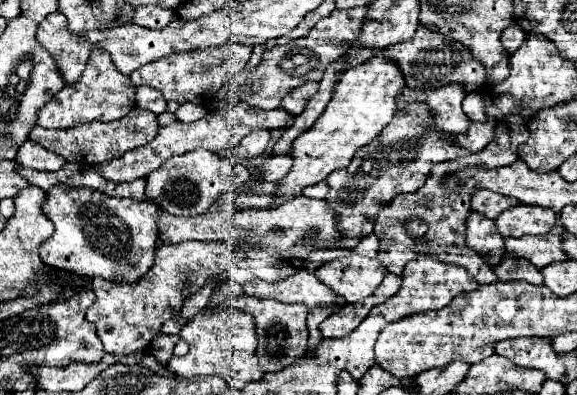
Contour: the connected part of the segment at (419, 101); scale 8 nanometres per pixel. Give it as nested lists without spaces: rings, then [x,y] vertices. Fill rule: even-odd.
[[[450,83],[450,85],[438,87],[438,89],[418,89],[418,91],[406,87],[398,95],[398,109],[404,113],[396,113],[394,121],[390,121],[390,125],[374,141],[370,141],[370,145],[360,149],[346,169],[334,171],[326,179],[326,183],[330,185],[330,193],[328,193],[326,201],[340,217],[338,229],[344,237],[342,247],[354,247],[358,243],[358,239],[370,235],[374,229],[376,215],[378,215],[376,211],[384,203],[392,201],[398,195],[418,191],[424,185],[424,181],[428,179],[434,163],[450,161],[460,155],[468,155],[466,149],[456,147],[444,135],[428,133],[422,127],[424,117],[430,111],[434,111],[436,113],[434,123],[440,131],[446,131],[450,135],[466,133],[468,117],[462,111],[464,95],[466,93],[464,93],[462,85],[458,85],[458,83]],[[360,157],[366,157],[366,159],[360,159]]]

